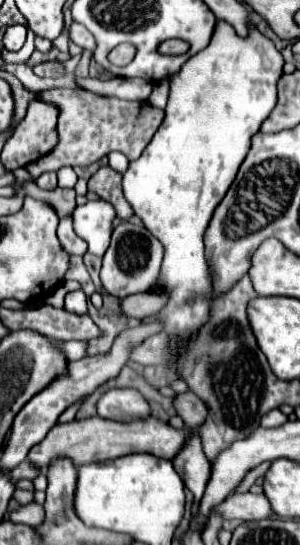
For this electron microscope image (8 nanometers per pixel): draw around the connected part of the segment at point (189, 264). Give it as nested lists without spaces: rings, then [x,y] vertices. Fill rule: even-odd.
[[[218,22],[212,34],[210,44],[200,50],[194,58],[190,58],[178,74],[172,76],[170,86],[170,100],[166,106],[166,116],[160,128],[156,130],[152,142],[144,148],[142,156],[130,162],[128,170],[124,172],[124,196],[130,202],[134,214],[142,220],[142,224],[162,242],[164,246],[164,260],[160,274],[150,292],[168,296],[166,306],[148,318],[142,318],[142,324],[158,322],[162,324],[162,332],[170,338],[170,348],[182,348],[192,342],[210,318],[210,308],[214,302],[214,286],[210,266],[204,258],[204,232],[210,224],[210,218],[216,206],[222,202],[224,194],[228,192],[230,184],[234,182],[240,162],[244,162],[250,146],[252,136],[260,130],[260,124],[268,118],[268,114],[276,106],[278,98],[278,80],[282,78],[284,58],[274,48],[272,40],[264,34],[250,30],[248,38],[240,38],[232,26],[226,22]]]

